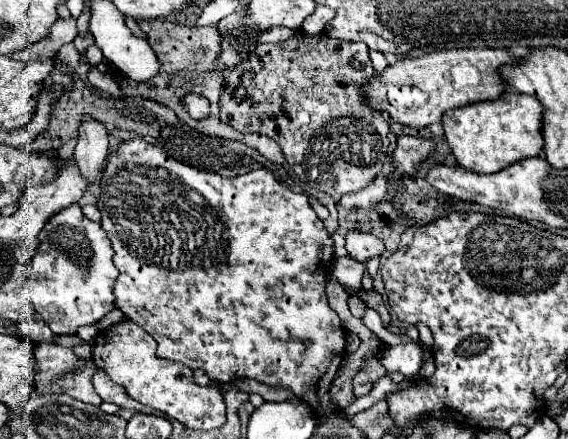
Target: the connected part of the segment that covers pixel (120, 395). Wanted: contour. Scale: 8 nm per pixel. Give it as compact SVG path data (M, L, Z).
M97 369L91 383L93 383L97 395L99 395L103 401L115 403L115 405L119 405L119 407L135 409L135 411L141 411L141 413L151 413L151 409L147 409L145 405L139 405L135 399L131 399L131 397L127 395L127 391L125 391L121 385L115 385L103 371Z

